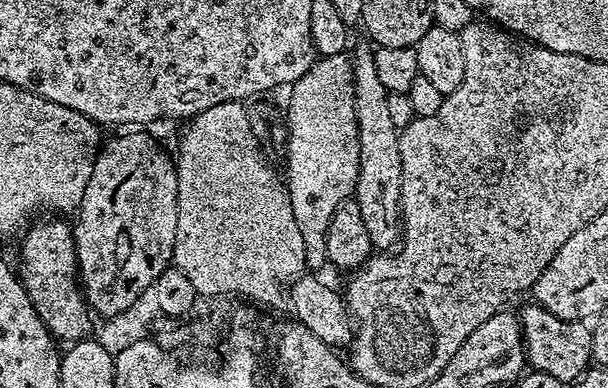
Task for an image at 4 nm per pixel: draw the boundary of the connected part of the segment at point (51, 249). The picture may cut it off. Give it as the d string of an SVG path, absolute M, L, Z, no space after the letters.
M37 221L25 230L26 238L22 241L22 285L51 337L65 343L89 338L92 310L80 284L78 249L74 246L71 222L69 225L66 221Z

